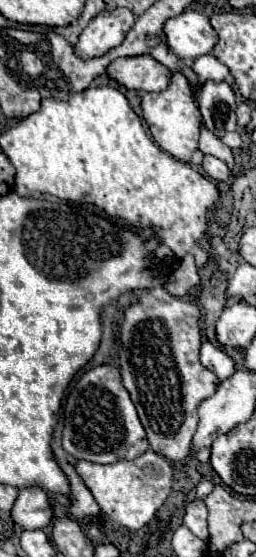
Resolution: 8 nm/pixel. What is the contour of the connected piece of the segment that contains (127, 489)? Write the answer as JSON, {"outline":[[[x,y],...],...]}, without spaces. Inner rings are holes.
{"outline":[[[146,451],[144,455],[132,459],[132,461],[118,461],[112,465],[100,465],[90,461],[76,461],[74,463],[76,473],[84,481],[84,485],[90,489],[92,497],[100,505],[100,511],[120,523],[122,527],[136,531],[146,527],[158,513],[158,509],[164,505],[164,501],[170,495],[172,485],[172,469],[166,457],[160,457],[154,451]]]}

